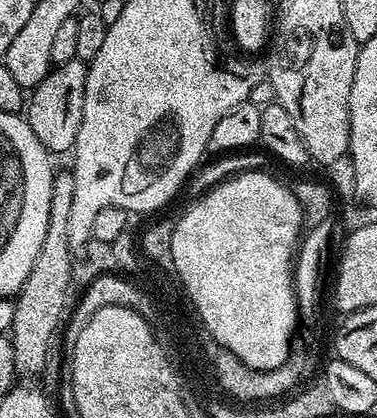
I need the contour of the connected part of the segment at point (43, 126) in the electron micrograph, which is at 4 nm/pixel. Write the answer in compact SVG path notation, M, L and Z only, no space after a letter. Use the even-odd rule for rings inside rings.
M77 58L56 64L50 72L29 93L28 103L24 108L24 118L30 124L32 134L40 138L47 152L69 153L76 142L76 134L80 130L80 122L84 114L84 86L86 85L87 61Z

